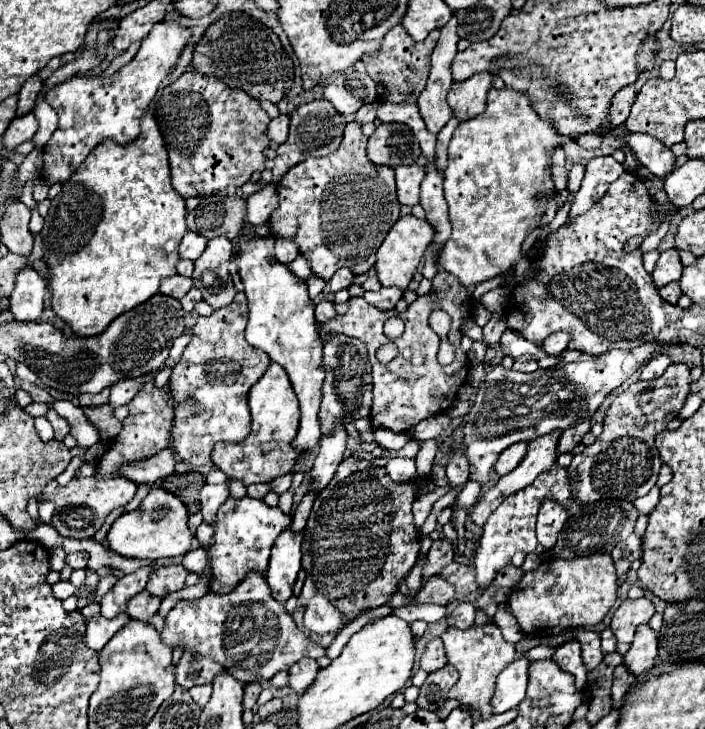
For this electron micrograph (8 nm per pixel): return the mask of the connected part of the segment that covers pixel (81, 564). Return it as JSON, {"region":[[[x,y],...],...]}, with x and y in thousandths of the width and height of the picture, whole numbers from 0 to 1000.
{"region":[[[99,759],[94,761],[94,775],[102,781],[119,781],[125,772],[125,759]]]}

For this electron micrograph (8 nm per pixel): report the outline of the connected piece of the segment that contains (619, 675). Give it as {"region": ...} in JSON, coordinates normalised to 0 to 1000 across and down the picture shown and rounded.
{"region":[[[882,909],[874,915],[874,920],[871,920],[871,940],[868,940],[868,964],[871,964],[871,970],[882,967],[882,959],[888,956],[888,951],[896,942],[899,931],[902,929]]]}

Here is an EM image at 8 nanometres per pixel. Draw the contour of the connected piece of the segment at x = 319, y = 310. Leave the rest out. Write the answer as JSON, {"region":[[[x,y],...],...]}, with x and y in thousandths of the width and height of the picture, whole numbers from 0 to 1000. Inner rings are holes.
{"region":[[[454,413],[454,416],[448,418],[448,438],[451,438],[451,443],[457,446],[457,443],[462,443],[462,440],[471,438],[471,435],[477,435],[474,416],[468,416],[468,413]]]}

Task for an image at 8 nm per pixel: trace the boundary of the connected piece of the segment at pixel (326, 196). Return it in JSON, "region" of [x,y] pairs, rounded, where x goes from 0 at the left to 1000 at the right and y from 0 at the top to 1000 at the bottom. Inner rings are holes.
{"region":[[[494,169],[477,210],[428,221],[391,257],[394,287],[380,303],[386,322],[420,331],[426,347],[443,361],[445,377],[460,385],[468,385],[482,366],[516,377],[530,364],[545,325],[567,300],[559,232],[530,229],[519,215],[519,193],[513,174]]]}

